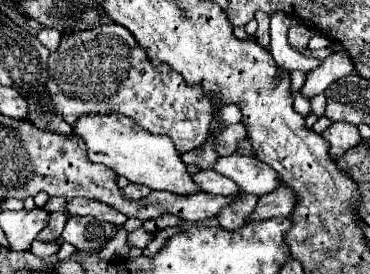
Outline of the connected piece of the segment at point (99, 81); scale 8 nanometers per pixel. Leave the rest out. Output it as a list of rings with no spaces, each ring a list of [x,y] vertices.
[[[102,24],[62,38],[60,48],[50,54],[50,80],[46,88],[54,96],[54,108],[58,108],[58,112],[62,112],[62,116],[66,116],[66,120],[72,124],[78,120],[78,116],[92,112],[124,114],[134,118],[152,134],[170,136],[180,154],[198,148],[206,140],[208,126],[212,122],[212,104],[206,100],[206,96],[202,96],[202,90],[186,86],[182,76],[176,76],[176,72],[170,72],[170,68],[154,68],[146,58],[140,60],[140,48],[134,36],[116,24]]]

